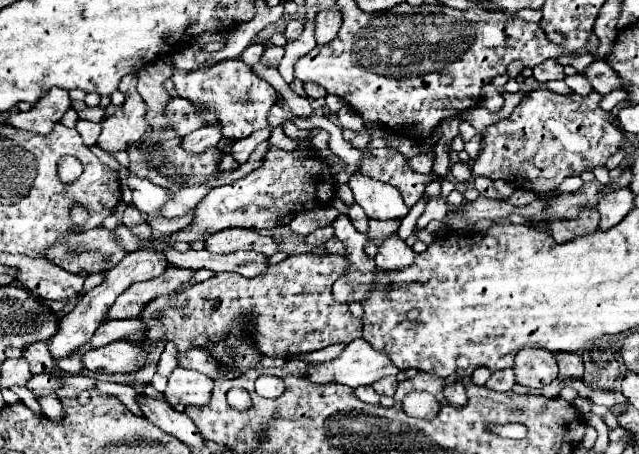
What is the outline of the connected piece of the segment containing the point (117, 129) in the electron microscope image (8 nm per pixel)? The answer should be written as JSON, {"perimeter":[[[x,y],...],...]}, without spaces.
{"perimeter":[[[137,75],[124,76],[118,86],[125,94],[125,102],[114,110],[112,116],[106,116],[102,122],[102,132],[98,138],[98,146],[108,152],[116,154],[126,150],[128,144],[140,140],[146,132],[146,104],[137,92]]]}

